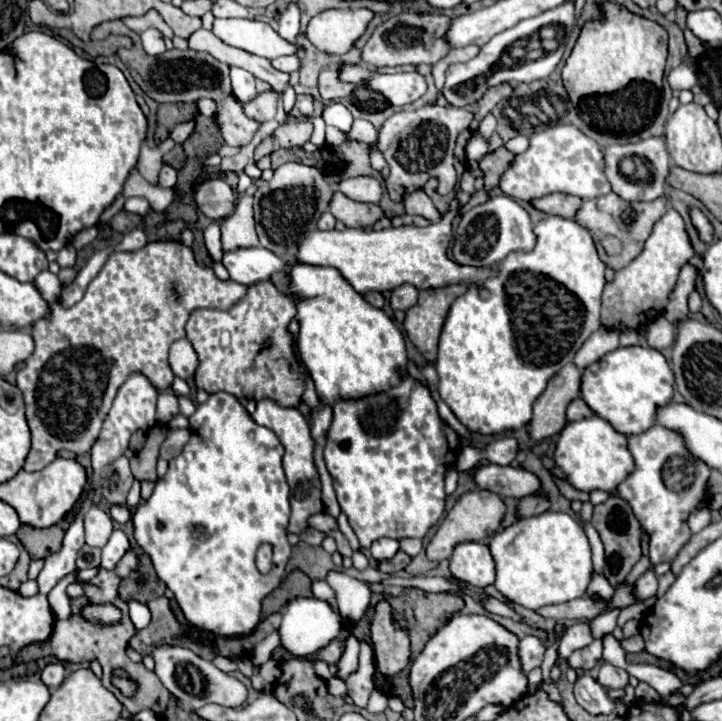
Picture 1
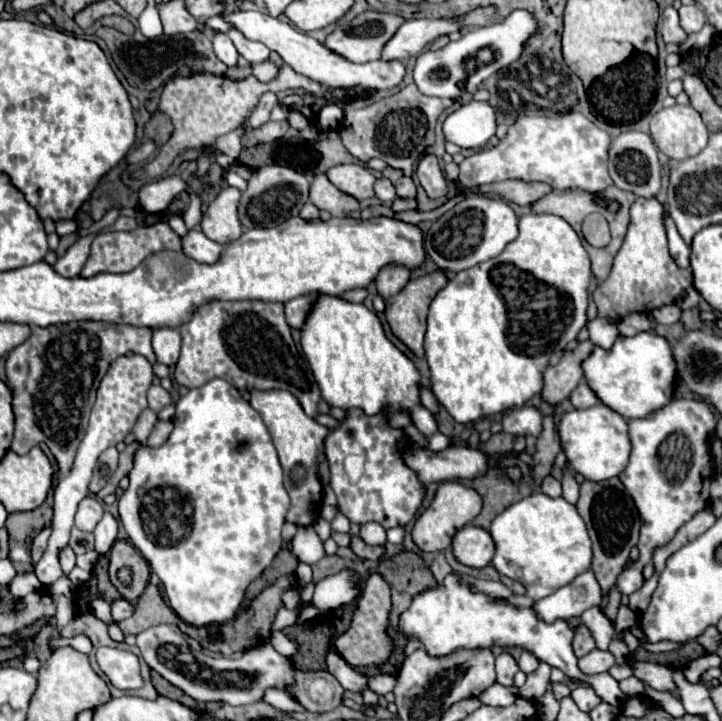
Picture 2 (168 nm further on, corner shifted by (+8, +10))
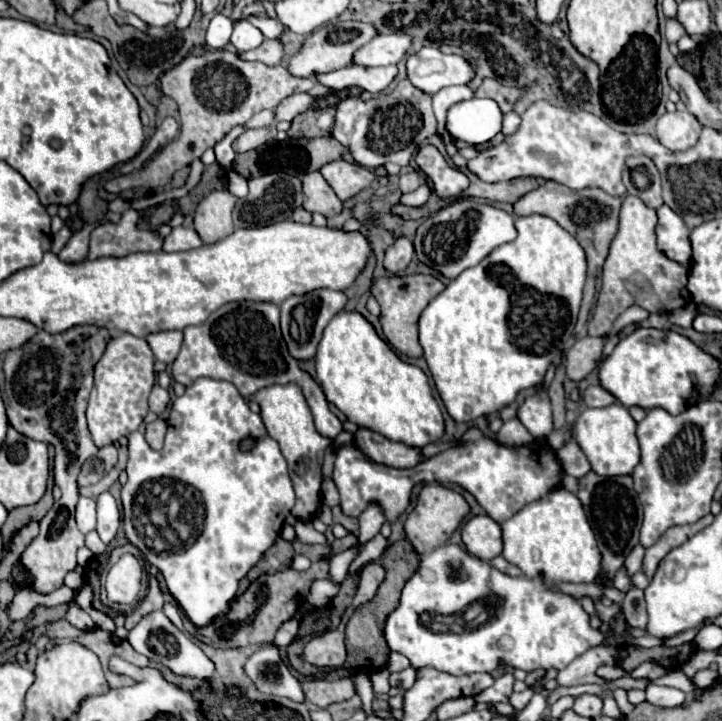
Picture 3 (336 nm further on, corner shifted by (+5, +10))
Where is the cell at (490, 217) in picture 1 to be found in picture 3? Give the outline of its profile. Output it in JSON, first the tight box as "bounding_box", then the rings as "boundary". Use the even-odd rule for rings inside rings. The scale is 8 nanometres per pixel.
{"bounding_box":[415,198,517,278],"boundary":[[[459,198],[449,206],[441,208],[439,212],[431,214],[415,232],[415,254],[419,262],[431,266],[433,270],[441,272],[445,278],[457,278],[465,268],[477,266],[491,250],[501,244],[513,242],[517,230],[513,226],[513,216],[491,206],[479,204],[475,200]]]}

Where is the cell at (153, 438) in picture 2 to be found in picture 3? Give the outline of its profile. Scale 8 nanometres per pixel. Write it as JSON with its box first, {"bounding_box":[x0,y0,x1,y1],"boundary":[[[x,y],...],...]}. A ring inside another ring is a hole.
{"bounding_box":[145,420,167,450],"boundary":[[[153,420],[147,424],[147,432],[145,432],[145,440],[147,444],[153,448],[153,450],[159,450],[163,448],[163,438],[165,438],[165,432],[167,432],[167,424],[163,420]]]}

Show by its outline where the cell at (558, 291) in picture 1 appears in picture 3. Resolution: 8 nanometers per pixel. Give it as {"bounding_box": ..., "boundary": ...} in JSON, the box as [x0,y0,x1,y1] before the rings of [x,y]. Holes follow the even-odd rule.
{"bounding_box":[419,214,587,422],"boundary":[[[533,214],[515,218],[515,228],[517,238],[513,242],[495,248],[495,252],[477,266],[463,270],[419,316],[419,344],[423,346],[423,356],[441,400],[455,422],[495,414],[511,404],[521,390],[543,382],[549,364],[561,352],[563,336],[571,334],[577,322],[587,272],[583,248],[565,228],[547,216]],[[519,276],[529,276],[529,284],[541,284],[541,292],[525,286]]]}

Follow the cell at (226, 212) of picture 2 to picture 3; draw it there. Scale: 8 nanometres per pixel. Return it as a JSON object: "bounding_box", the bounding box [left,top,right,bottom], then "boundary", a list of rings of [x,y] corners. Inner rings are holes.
{"bounding_box":[193,190,237,244],"boundary":[[[229,190],[209,192],[195,208],[193,226],[203,244],[213,244],[227,238],[233,232],[231,210],[237,198]]]}

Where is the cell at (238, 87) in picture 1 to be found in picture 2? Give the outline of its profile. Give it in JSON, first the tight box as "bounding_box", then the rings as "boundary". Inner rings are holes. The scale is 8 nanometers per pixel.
{"bounding_box":[214,32,238,66],"boundary":[[[216,32],[214,34],[214,52],[216,52],[216,56],[226,64],[226,66],[236,66],[238,64],[238,50],[236,50],[236,46],[232,44],[232,40],[226,36],[226,34],[222,34],[222,32]]]}

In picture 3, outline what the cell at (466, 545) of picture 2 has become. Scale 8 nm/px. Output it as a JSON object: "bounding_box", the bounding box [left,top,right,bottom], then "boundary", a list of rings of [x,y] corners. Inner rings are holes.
{"bounding_box":[463,514,503,560],"boundary":[[[487,514],[473,516],[463,526],[463,544],[467,552],[481,560],[491,560],[501,554],[503,540],[501,540],[501,526],[489,518]]]}

